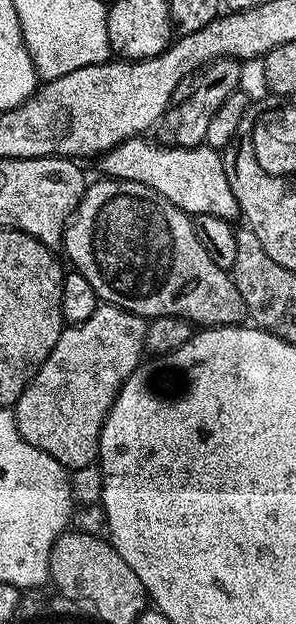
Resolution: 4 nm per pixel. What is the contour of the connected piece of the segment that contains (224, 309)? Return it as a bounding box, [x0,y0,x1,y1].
[63,180,246,327]

